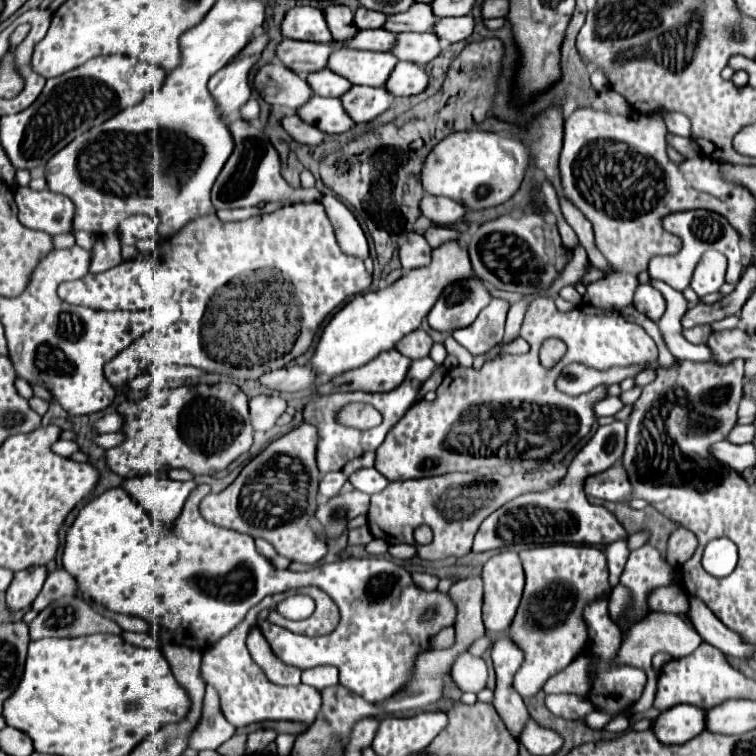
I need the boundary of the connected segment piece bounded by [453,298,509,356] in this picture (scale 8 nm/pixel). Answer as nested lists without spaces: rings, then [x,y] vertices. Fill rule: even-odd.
[[[493,298],[483,312],[479,312],[477,320],[467,326],[453,332],[453,338],[465,346],[473,356],[483,354],[497,346],[503,340],[503,328],[505,328],[505,316],[507,316],[509,304],[505,300]]]

